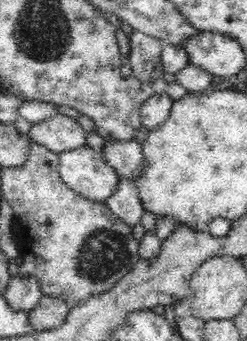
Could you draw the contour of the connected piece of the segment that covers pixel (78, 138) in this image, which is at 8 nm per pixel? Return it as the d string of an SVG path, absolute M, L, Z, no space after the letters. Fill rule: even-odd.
M57 115L45 122L32 125L28 136L53 152L65 152L87 144L87 132L78 120L69 116Z

